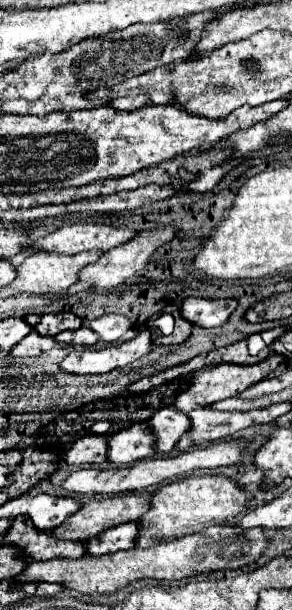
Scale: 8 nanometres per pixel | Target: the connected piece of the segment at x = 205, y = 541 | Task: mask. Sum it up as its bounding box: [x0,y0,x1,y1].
[18,526,268,594]

